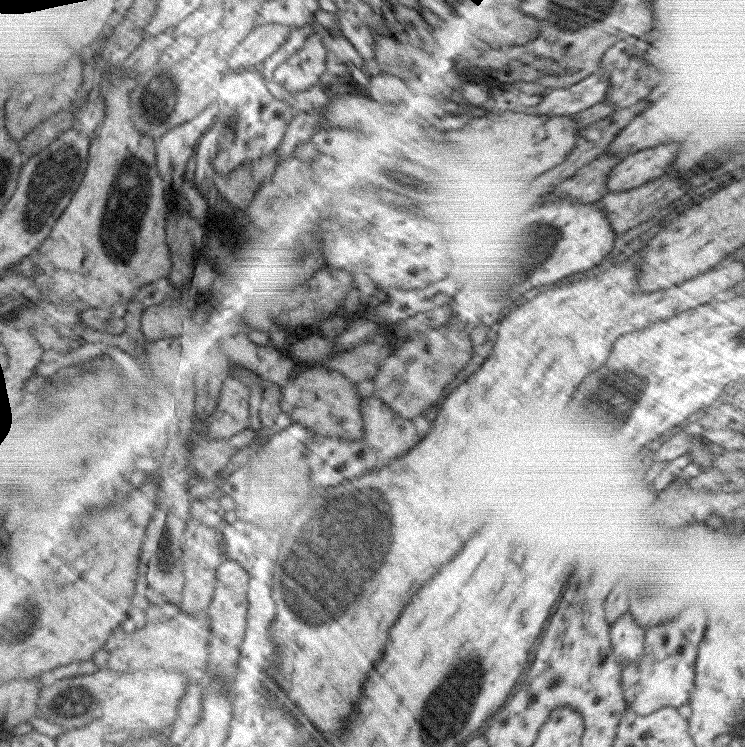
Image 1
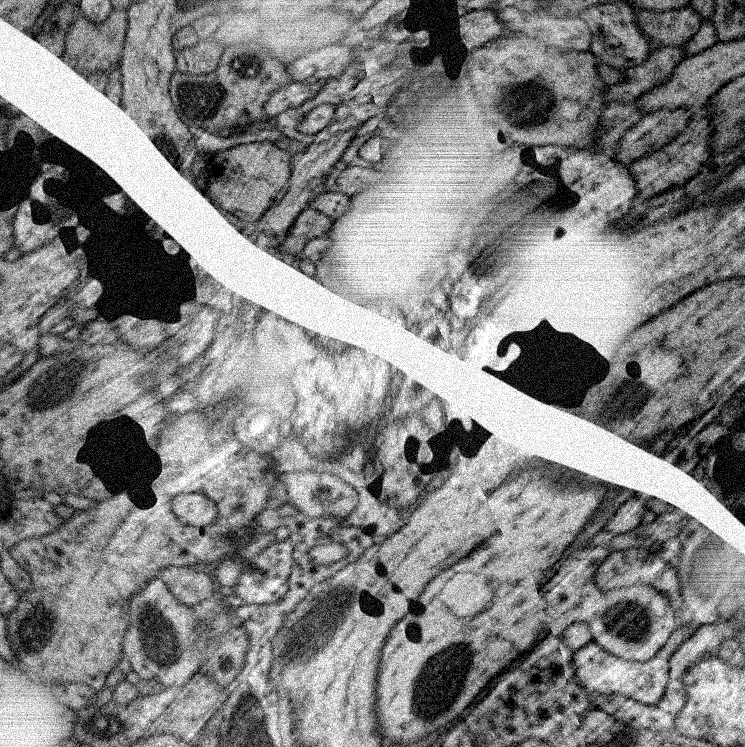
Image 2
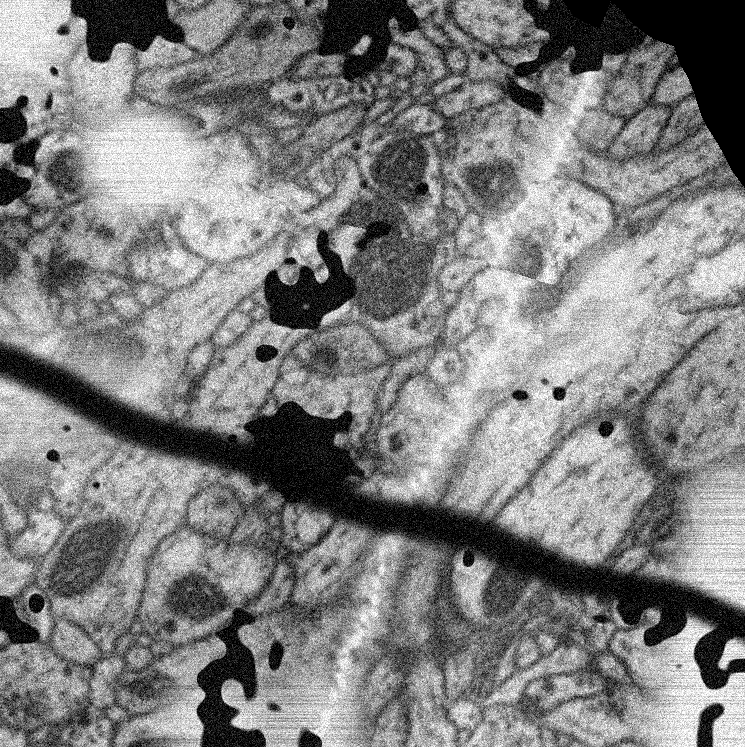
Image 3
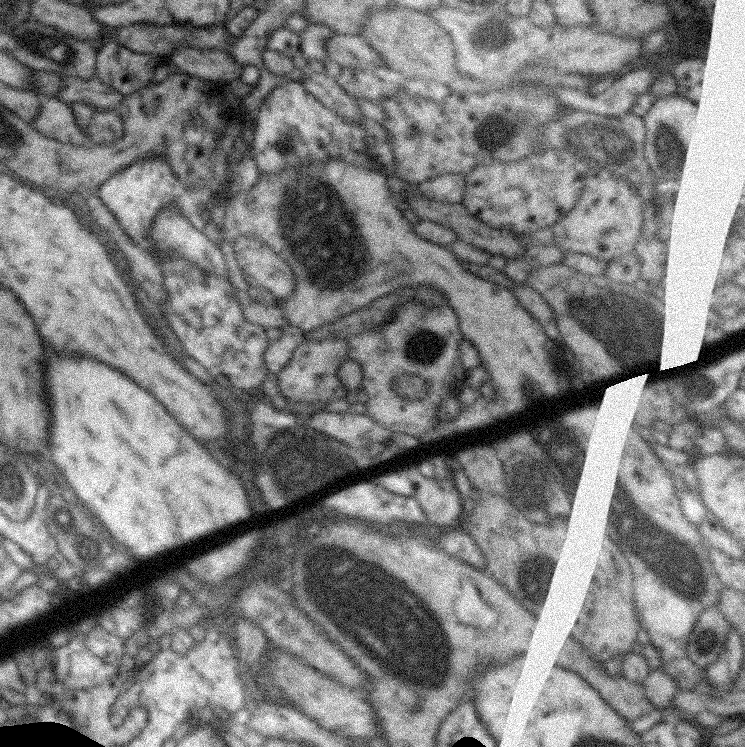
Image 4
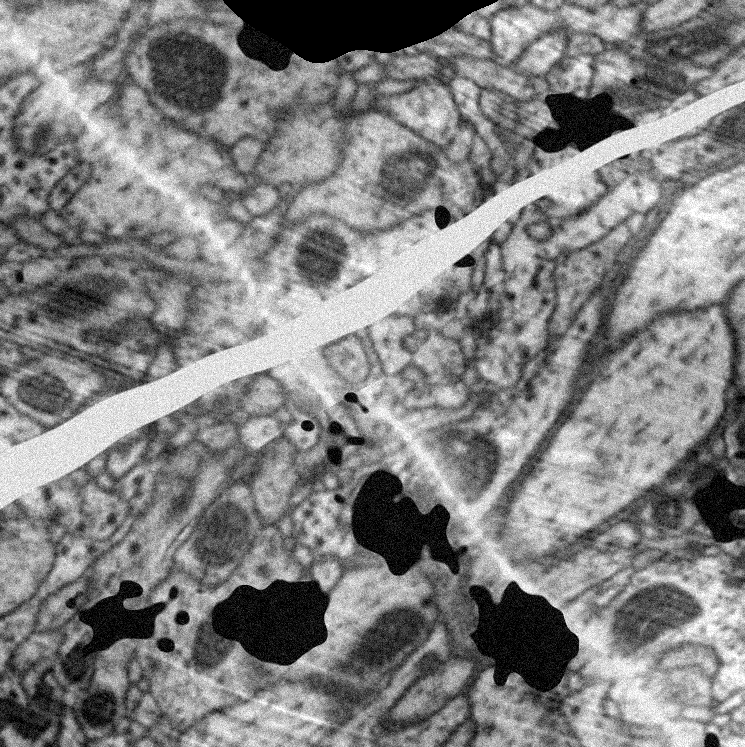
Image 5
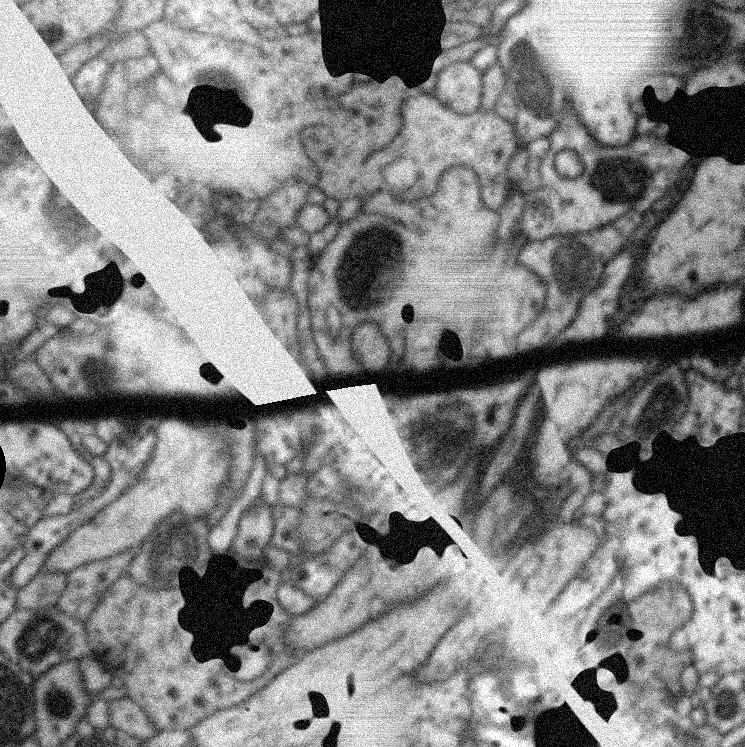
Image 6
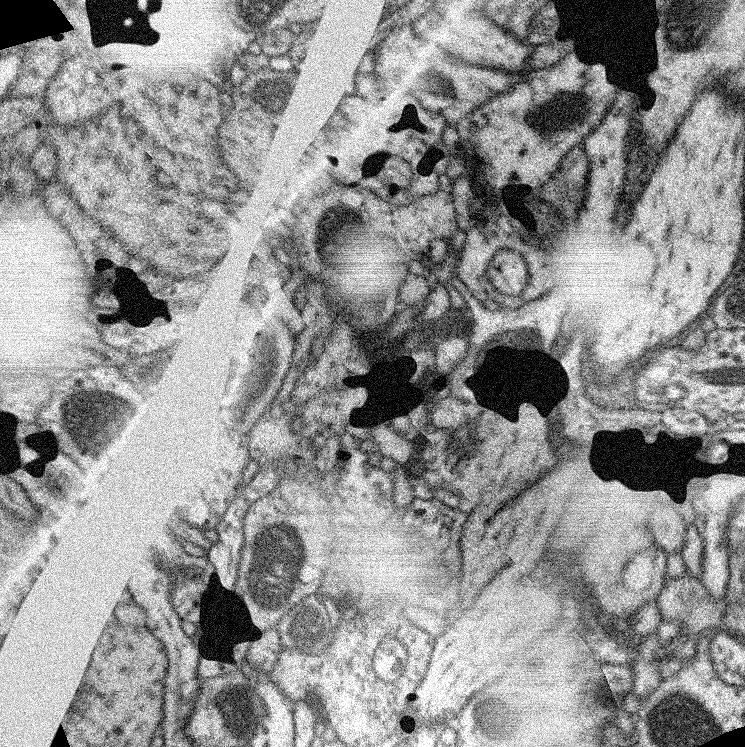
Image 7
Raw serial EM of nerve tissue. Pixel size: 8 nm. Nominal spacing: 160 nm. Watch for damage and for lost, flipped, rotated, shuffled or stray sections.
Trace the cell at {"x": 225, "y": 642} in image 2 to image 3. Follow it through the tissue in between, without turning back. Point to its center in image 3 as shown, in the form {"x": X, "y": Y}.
{"x": 276, "y": 596}

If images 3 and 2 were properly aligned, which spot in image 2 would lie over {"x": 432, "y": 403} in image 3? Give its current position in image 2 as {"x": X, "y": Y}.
{"x": 421, "y": 414}

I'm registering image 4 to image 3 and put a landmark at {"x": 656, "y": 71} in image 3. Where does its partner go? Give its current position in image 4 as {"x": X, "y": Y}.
{"x": 70, "y": 82}

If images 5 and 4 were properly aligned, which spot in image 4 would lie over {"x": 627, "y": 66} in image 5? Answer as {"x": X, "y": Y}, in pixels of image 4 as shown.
{"x": 76, "y": 54}

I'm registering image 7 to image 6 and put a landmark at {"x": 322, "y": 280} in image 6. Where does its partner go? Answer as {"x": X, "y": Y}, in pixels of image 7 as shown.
{"x": 306, "y": 266}

